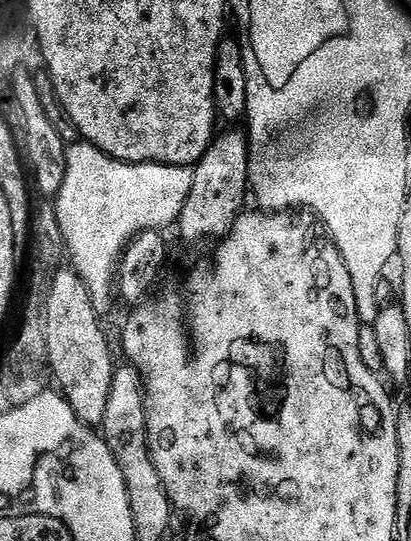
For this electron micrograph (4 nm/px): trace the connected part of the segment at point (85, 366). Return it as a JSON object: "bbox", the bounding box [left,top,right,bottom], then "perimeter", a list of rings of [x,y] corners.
{"bbox":[46,268,117,423],"perimeter":[[[60,268],[46,297],[46,364],[51,365],[51,373],[60,385],[56,386],[69,398],[75,412],[88,423],[102,422],[117,368],[116,362],[111,362],[111,349],[99,326],[99,317],[100,310],[91,301],[86,283],[74,268]]]}

